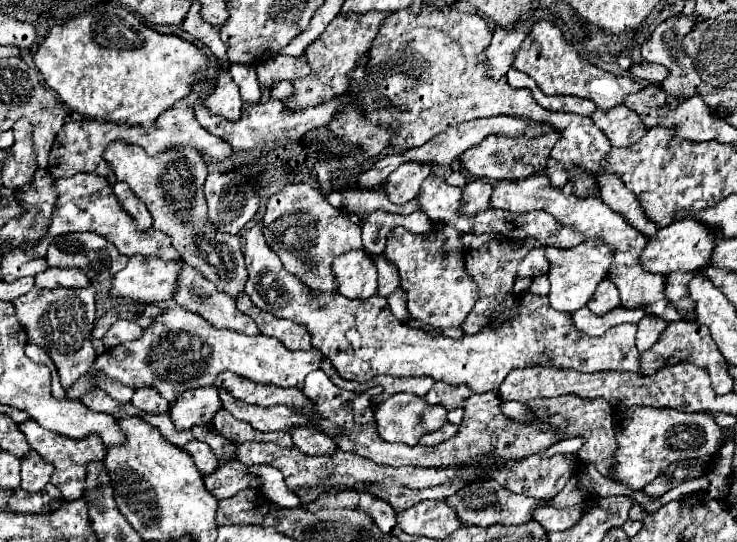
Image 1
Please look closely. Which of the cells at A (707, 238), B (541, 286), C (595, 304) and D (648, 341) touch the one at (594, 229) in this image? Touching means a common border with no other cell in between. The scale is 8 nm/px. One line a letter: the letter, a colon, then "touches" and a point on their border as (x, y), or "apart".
A: touches (645, 267)
B: apart
C: touches (617, 290)
D: touches (658, 316)

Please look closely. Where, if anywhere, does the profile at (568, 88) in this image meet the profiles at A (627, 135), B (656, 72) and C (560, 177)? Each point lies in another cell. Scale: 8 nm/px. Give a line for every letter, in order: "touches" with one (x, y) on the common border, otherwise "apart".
A: touches (609, 108)
B: touches (637, 79)
C: apart

